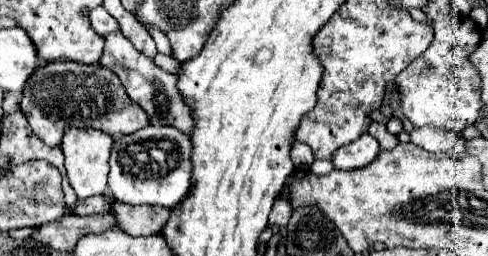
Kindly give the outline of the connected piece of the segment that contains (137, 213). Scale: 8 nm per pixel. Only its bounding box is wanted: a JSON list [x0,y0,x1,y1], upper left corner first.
[112,202,170,236]

